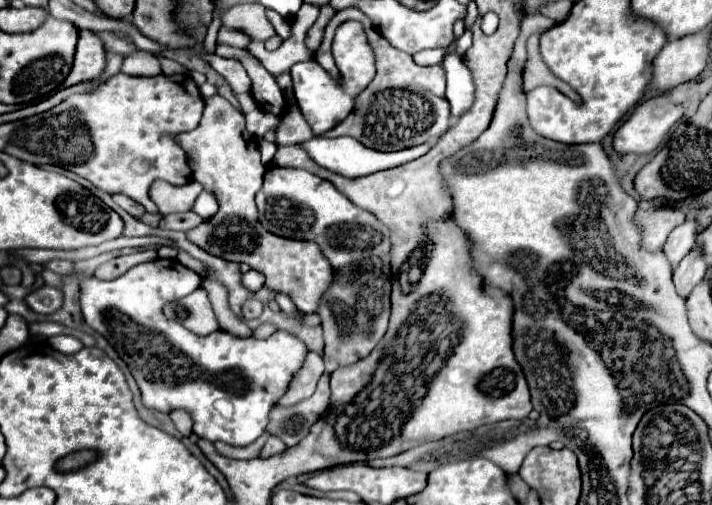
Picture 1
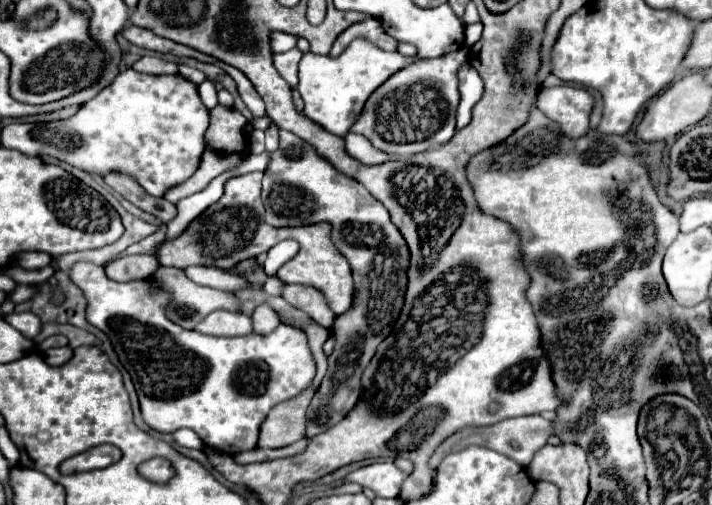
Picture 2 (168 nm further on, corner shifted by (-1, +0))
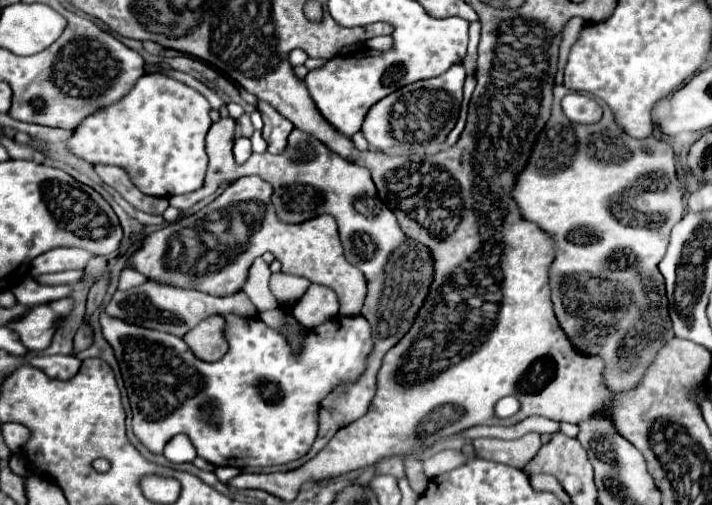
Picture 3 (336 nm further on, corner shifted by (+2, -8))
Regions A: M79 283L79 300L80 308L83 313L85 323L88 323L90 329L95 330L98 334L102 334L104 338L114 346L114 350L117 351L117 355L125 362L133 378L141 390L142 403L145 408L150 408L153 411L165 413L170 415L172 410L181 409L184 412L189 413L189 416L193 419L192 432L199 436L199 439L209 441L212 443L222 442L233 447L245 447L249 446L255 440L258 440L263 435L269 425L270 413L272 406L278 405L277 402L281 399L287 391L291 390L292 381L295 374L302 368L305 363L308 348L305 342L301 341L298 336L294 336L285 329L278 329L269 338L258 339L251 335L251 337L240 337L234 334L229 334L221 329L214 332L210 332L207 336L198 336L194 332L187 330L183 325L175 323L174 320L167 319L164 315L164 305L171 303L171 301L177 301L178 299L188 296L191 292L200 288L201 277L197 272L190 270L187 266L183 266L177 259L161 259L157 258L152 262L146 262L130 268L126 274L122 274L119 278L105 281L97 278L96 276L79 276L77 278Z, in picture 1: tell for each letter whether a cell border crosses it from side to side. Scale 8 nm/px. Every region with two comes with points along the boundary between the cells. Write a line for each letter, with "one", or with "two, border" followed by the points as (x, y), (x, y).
A: one

